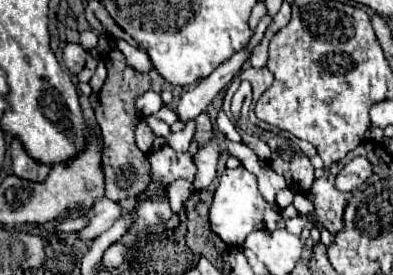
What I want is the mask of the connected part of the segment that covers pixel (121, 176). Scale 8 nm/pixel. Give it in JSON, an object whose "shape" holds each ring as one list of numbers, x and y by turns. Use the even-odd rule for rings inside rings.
{"shape":[[111,50,105,58,107,80,99,92,97,124,103,134,103,172,105,172,105,196,115,202,137,198,151,182,149,162,135,144,135,126,139,122,135,100,149,90,149,80,131,68,119,50]]}

